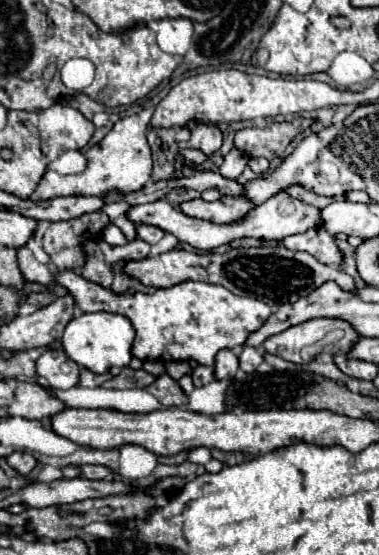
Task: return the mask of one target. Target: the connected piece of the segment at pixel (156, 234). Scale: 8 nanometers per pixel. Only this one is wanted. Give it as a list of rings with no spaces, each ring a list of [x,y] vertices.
[[[142,224],[142,226],[138,226],[138,236],[140,236],[142,240],[146,240],[150,246],[154,246],[154,244],[158,244],[158,242],[164,238],[164,230],[160,230],[160,228],[156,228],[156,226],[146,226],[146,224]]]

